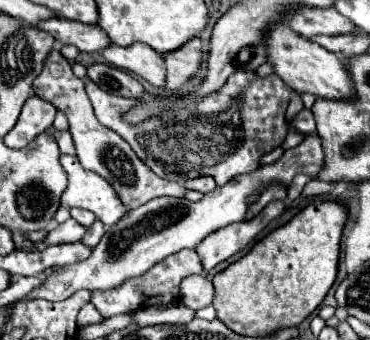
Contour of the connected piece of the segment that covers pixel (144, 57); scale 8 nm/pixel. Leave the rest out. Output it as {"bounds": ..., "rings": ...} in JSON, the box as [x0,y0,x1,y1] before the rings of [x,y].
{"bounds":[101,44,165,86],"rings":[[[109,44],[101,50],[101,56],[115,68],[129,70],[153,86],[165,86],[165,64],[163,58],[153,52],[147,44],[131,44],[131,48],[121,48],[117,44]]]}

